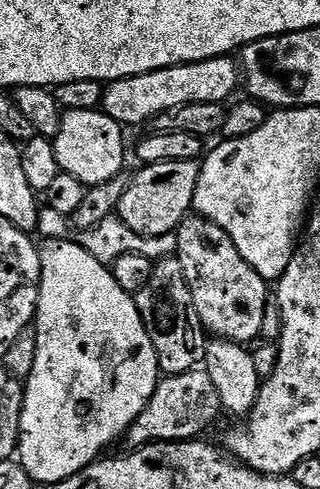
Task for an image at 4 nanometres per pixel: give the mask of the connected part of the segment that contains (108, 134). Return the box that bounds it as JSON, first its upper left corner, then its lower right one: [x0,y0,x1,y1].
[52,108,125,186]

